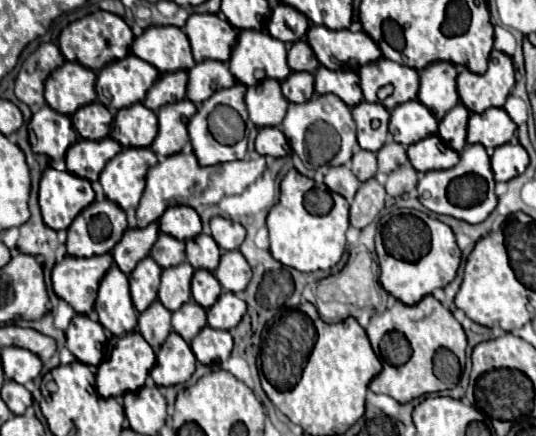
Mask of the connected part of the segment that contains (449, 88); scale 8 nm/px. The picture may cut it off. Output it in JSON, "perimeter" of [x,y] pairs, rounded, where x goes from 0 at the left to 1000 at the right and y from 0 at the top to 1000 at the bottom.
{"perimeter":[[[812,140],[797,149],[785,172],[782,218],[778,227],[800,245],[800,255],[815,268],[815,278],[826,273],[826,264],[856,236],[856,213],[849,195],[853,158],[845,144],[834,140]]]}

